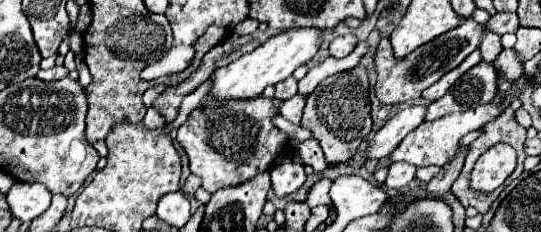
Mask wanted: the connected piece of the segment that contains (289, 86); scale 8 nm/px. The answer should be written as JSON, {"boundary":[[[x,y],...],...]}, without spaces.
{"boundary":[[[293,76],[281,80],[279,84],[275,84],[275,98],[277,100],[287,100],[291,96],[297,94],[297,80]]]}

